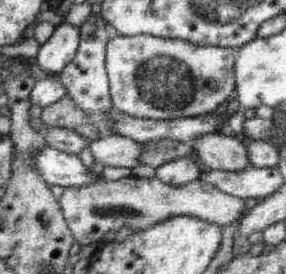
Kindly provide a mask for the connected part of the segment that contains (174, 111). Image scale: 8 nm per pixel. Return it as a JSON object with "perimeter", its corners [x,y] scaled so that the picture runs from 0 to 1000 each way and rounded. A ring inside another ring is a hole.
{"perimeter":[[[409,128],[378,150],[367,245],[399,394],[465,427],[587,438],[727,420],[822,332],[811,172],[682,164],[524,128]],[[727,299],[755,299],[755,321],[731,328]]]}

